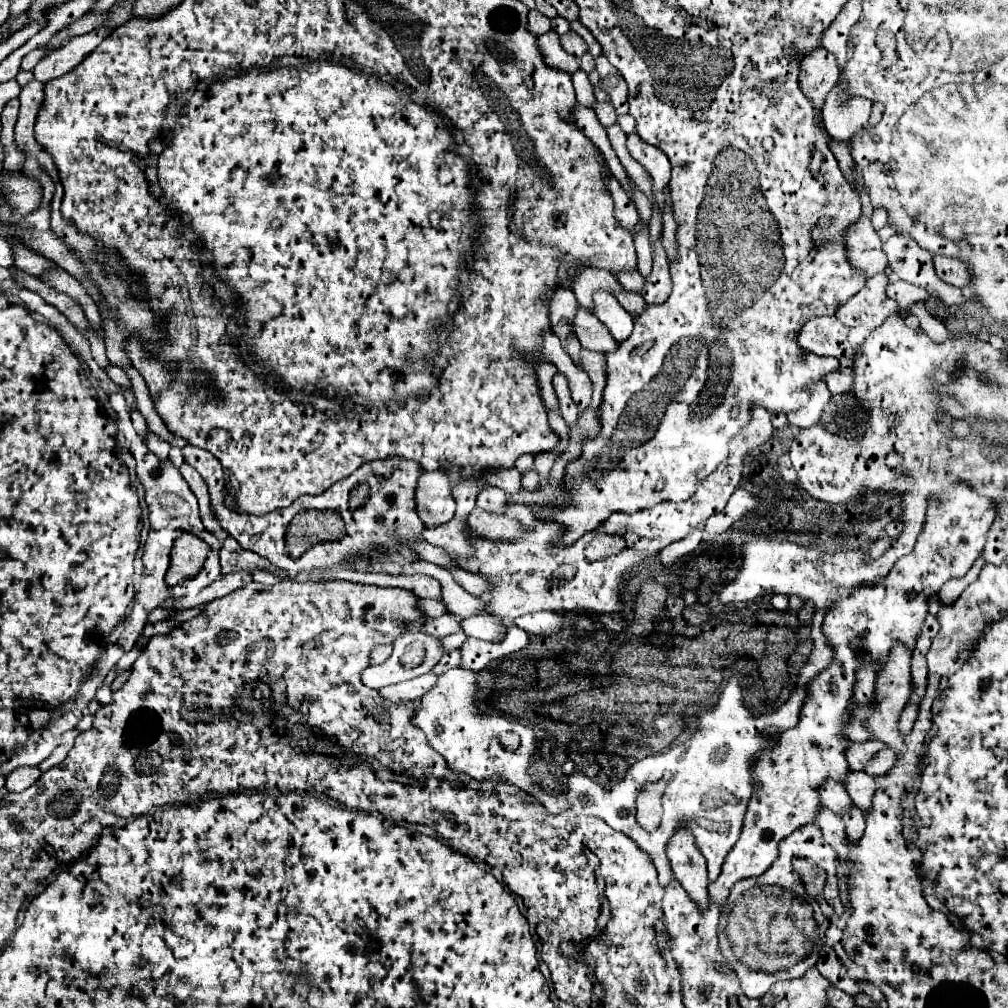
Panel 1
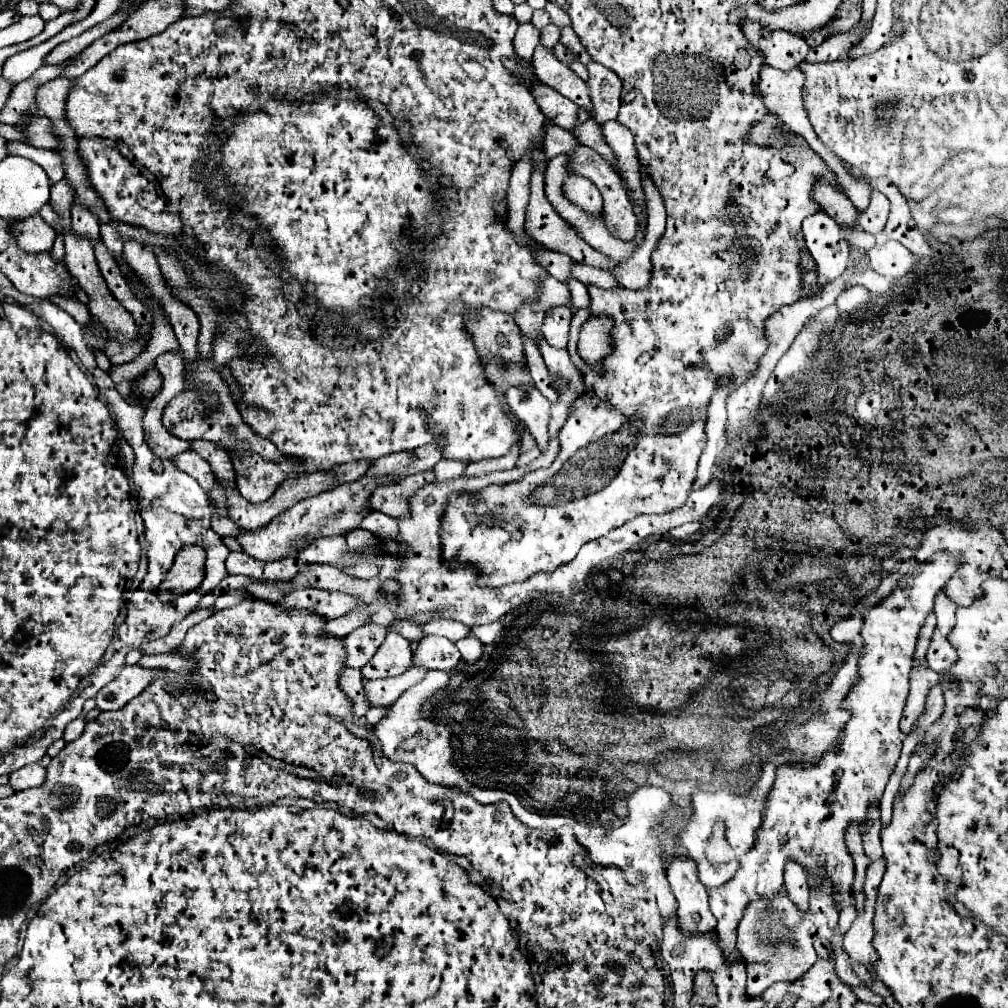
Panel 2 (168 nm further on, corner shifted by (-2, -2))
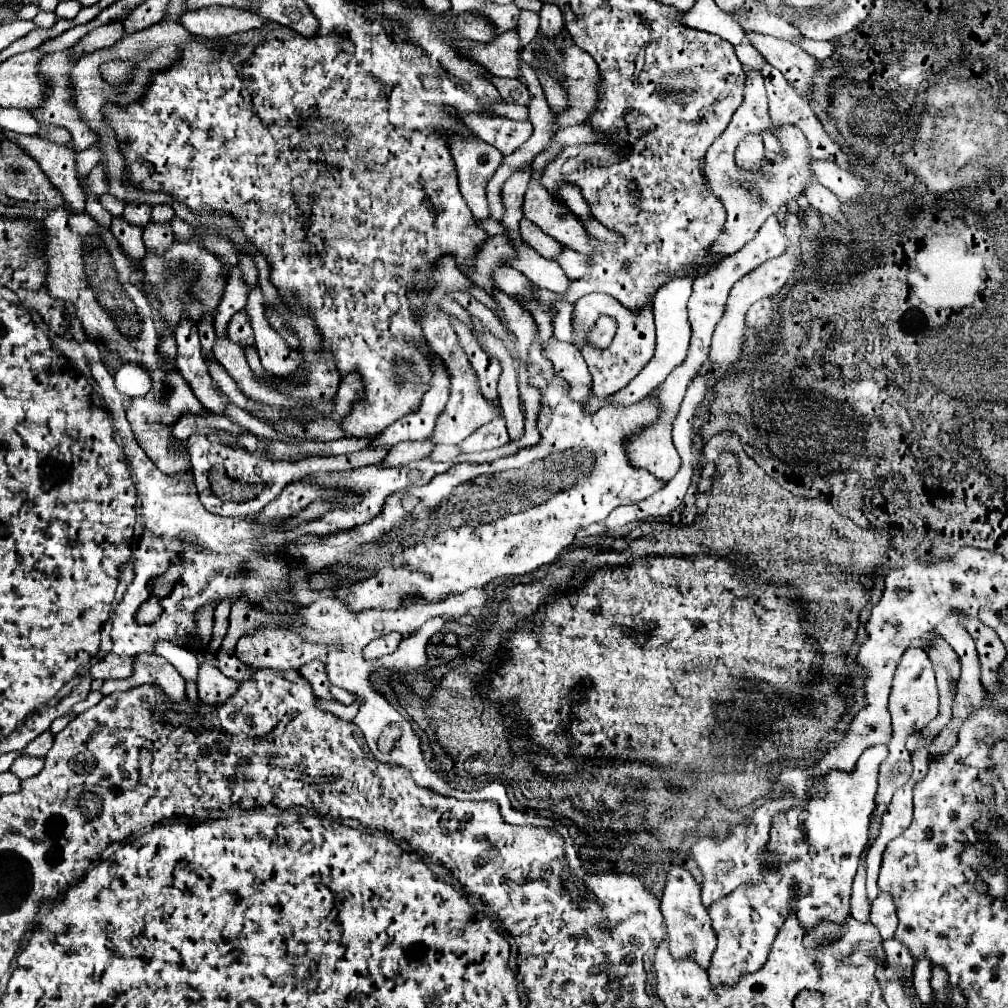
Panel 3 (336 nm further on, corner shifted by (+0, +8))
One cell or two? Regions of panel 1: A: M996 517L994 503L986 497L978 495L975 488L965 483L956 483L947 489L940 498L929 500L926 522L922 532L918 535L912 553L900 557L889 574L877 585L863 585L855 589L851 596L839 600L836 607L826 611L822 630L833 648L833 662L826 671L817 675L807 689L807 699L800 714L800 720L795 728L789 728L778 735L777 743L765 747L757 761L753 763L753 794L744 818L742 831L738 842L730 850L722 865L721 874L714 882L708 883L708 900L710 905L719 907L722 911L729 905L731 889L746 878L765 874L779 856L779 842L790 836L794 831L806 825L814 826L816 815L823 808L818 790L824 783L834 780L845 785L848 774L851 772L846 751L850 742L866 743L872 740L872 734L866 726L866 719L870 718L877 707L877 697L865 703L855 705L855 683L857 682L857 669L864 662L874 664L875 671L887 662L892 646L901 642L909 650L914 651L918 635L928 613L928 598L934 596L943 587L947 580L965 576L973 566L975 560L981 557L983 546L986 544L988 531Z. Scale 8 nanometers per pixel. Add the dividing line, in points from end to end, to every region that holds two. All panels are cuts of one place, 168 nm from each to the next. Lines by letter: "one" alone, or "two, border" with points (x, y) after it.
A: one

